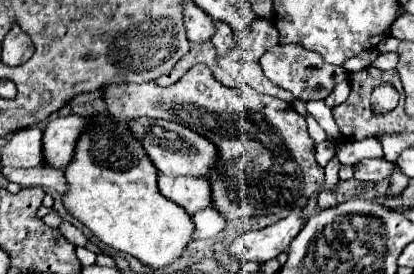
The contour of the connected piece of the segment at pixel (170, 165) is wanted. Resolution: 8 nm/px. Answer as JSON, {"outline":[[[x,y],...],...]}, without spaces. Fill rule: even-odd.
{"outline":[[[134,118],[128,120],[128,130],[134,132],[138,142],[142,142],[142,148],[146,150],[148,158],[154,162],[154,166],[168,174],[168,176],[208,176],[214,162],[218,160],[218,152],[214,144],[200,134],[168,120],[156,120],[156,118]]]}

